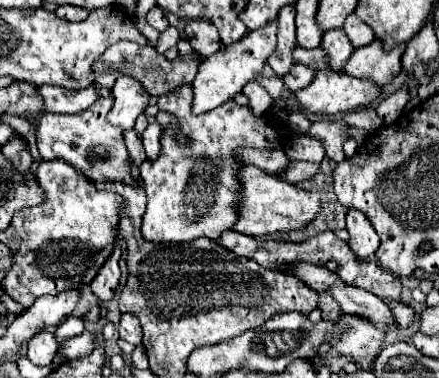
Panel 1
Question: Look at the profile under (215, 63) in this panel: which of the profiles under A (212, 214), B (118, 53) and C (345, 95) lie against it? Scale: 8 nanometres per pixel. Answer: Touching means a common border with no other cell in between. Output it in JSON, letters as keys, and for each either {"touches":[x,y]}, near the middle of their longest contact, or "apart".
{"A":{"touches":[205,111]},"B":{"touches":[198,70]},"C":"apart"}

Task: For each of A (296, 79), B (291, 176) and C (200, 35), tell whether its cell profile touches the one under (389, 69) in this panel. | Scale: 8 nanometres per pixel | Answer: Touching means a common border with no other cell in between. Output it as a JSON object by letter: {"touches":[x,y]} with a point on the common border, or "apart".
{"A":"apart","B":"apart","C":"apart"}

